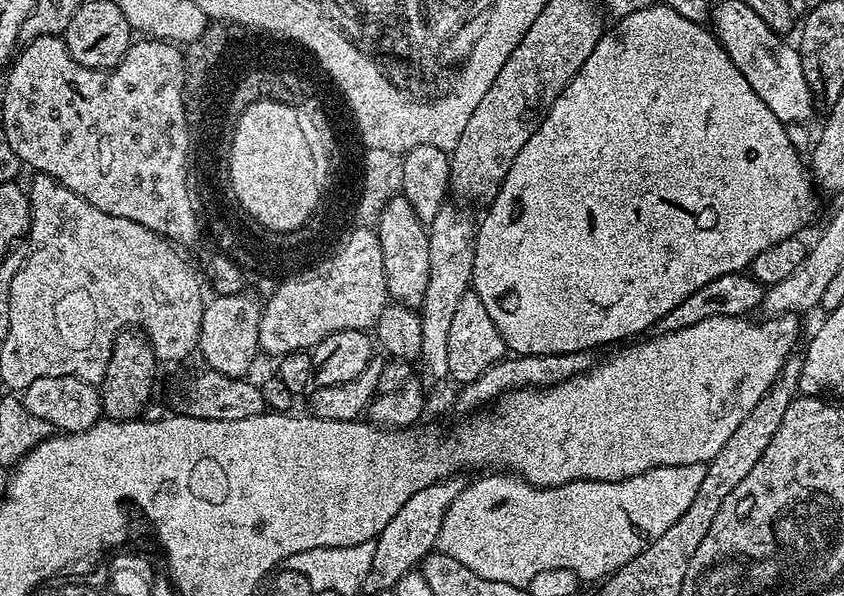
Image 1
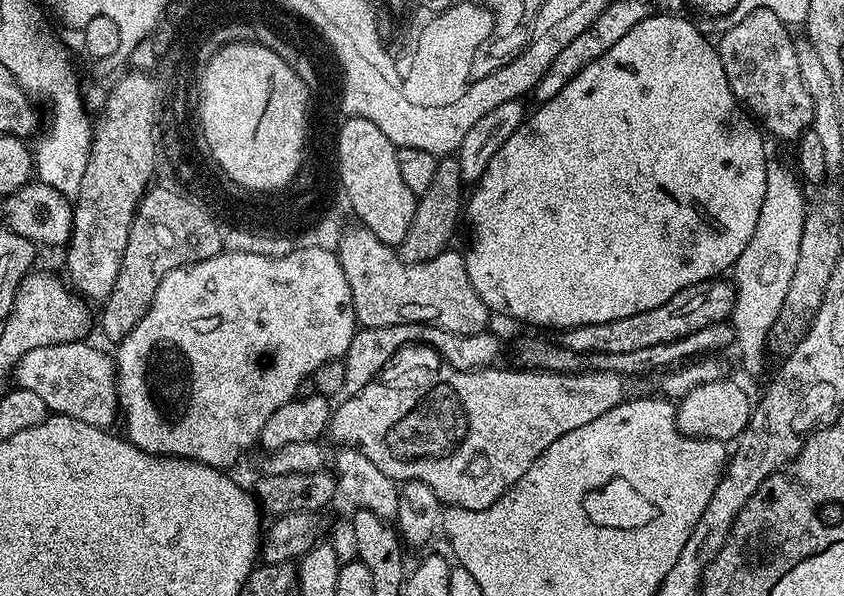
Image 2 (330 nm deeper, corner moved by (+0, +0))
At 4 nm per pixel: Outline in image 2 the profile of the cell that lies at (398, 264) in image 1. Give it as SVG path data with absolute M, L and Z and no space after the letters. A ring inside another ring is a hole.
M356 120L356 124L344 127L344 136L336 143L337 162L339 164L338 183L344 187L346 200L351 211L361 225L368 228L384 244L398 246L402 238L406 238L406 230L410 230L410 222L414 222L414 210L418 196L411 192L402 180L396 157L397 147L378 130L378 126L364 124L364 120Z

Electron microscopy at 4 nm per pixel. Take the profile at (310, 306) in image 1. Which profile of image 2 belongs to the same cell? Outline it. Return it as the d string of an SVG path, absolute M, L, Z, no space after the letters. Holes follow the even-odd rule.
M296 246L293 247L290 254L286 254L277 260L274 258L266 258L262 254L242 254L241 252L229 252L224 250L221 251L220 255L210 258L209 260L203 260L197 264L190 264L187 265L187 267L170 270L170 274L166 274L166 278L162 278L162 282L154 294L154 302L152 306L146 310L142 322L138 322L138 326L134 326L134 330L130 330L130 334L126 334L126 338L119 341L117 348L120 349L114 352L116 375L119 377L119 407L122 409L122 422L124 418L123 435L134 446L138 446L144 452L149 452L155 456L180 456L183 460L199 460L202 464L209 464L211 468L228 470L228 467L243 454L244 448L250 447L251 444L255 445L257 441L259 441L262 426L266 426L266 421L270 418L270 414L274 414L274 410L278 410L278 406L286 406L286 402L296 399L295 391L300 382L309 379L312 373L318 370L318 366L322 366L322 362L339 360L344 357L356 331L358 331L358 325L356 323L356 315L354 314L354 298L350 294L350 282L346 282L346 274L342 274L340 259L336 257L335 251L330 249L301 248Z

